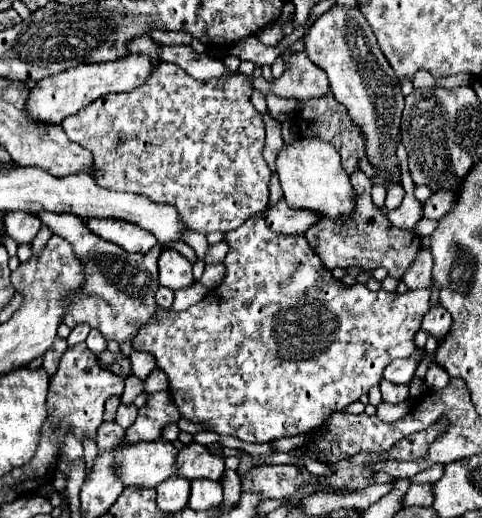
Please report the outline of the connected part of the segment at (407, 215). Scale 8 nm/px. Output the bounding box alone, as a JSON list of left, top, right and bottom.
[388,131,422,231]

